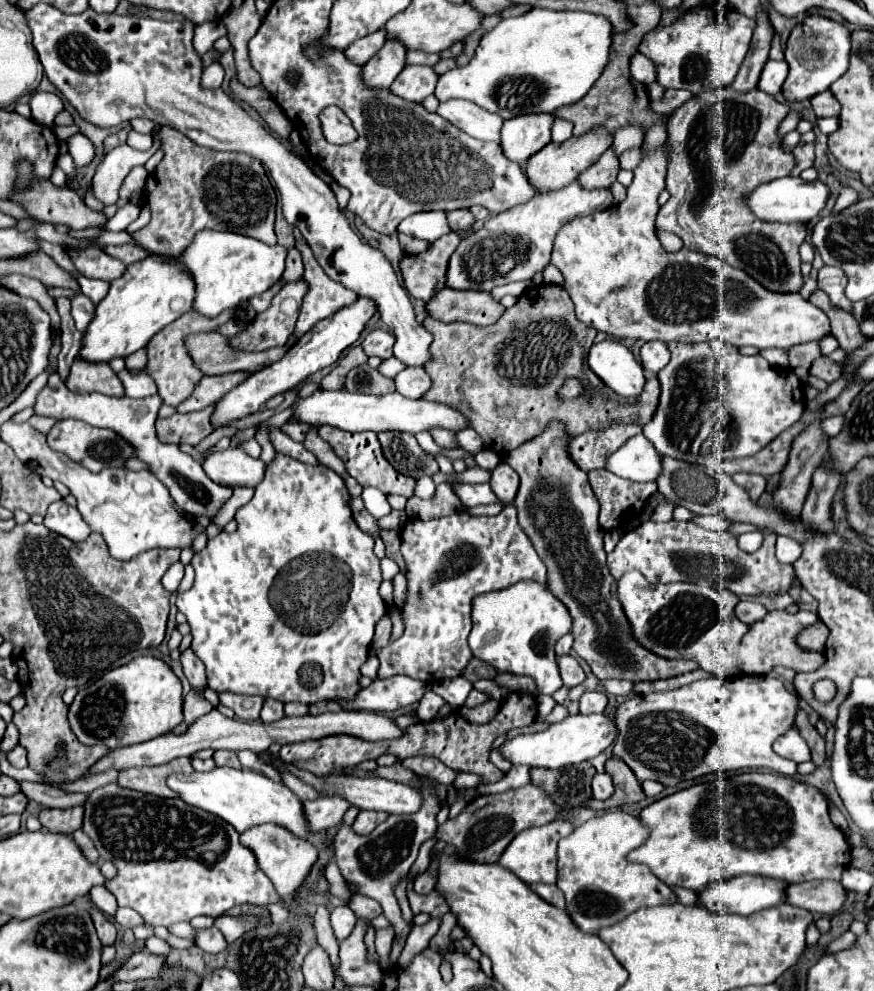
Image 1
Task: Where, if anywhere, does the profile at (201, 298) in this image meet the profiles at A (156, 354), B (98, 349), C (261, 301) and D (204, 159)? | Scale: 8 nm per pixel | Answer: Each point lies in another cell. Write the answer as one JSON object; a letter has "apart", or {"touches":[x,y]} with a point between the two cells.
{"A":{"touches":[210,316]},"B":{"touches":[192,277]},"C":{"touches":[265,290]},"D":{"touches":[228,231]}}

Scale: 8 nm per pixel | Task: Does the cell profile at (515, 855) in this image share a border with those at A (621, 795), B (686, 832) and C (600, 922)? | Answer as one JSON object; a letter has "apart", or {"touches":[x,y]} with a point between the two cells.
{"A":"apart","B":"apart","C":{"touches":[557,855]}}

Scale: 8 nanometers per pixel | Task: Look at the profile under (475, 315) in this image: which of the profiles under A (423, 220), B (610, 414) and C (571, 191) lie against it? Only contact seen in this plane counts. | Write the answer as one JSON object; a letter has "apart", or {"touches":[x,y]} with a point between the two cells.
{"A":"apart","B":{"touches":[466,321]},"C":{"touches":[468,289]}}

